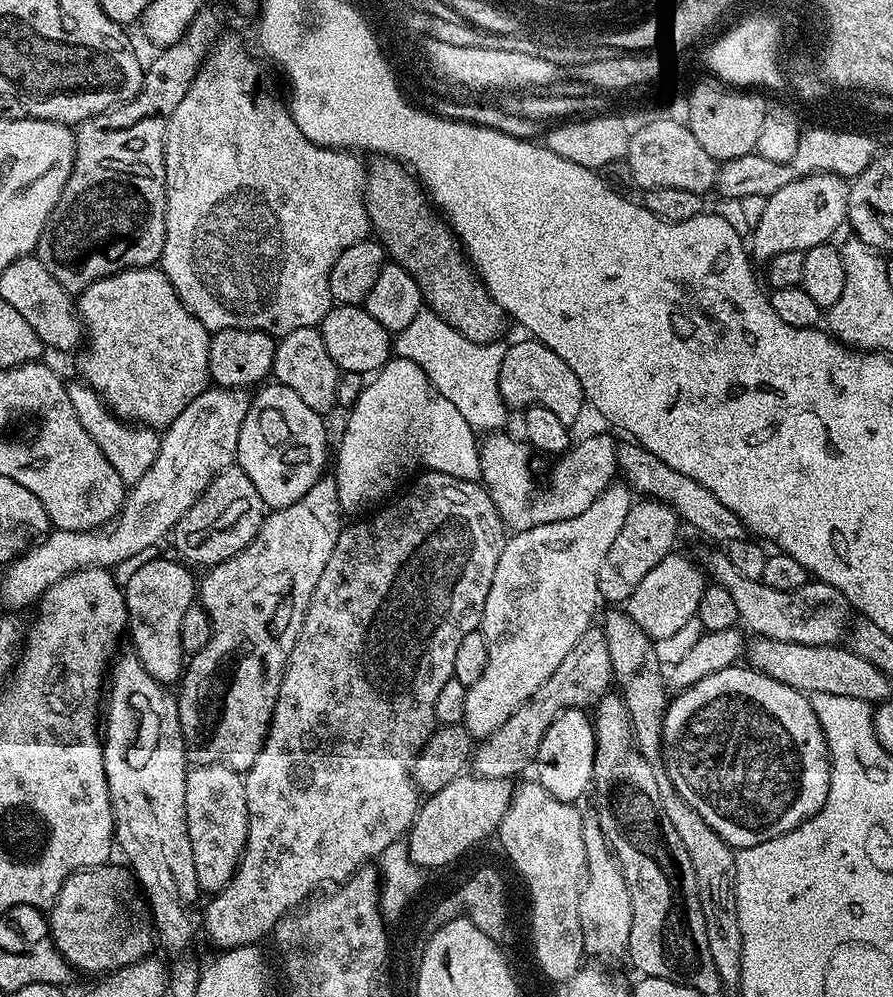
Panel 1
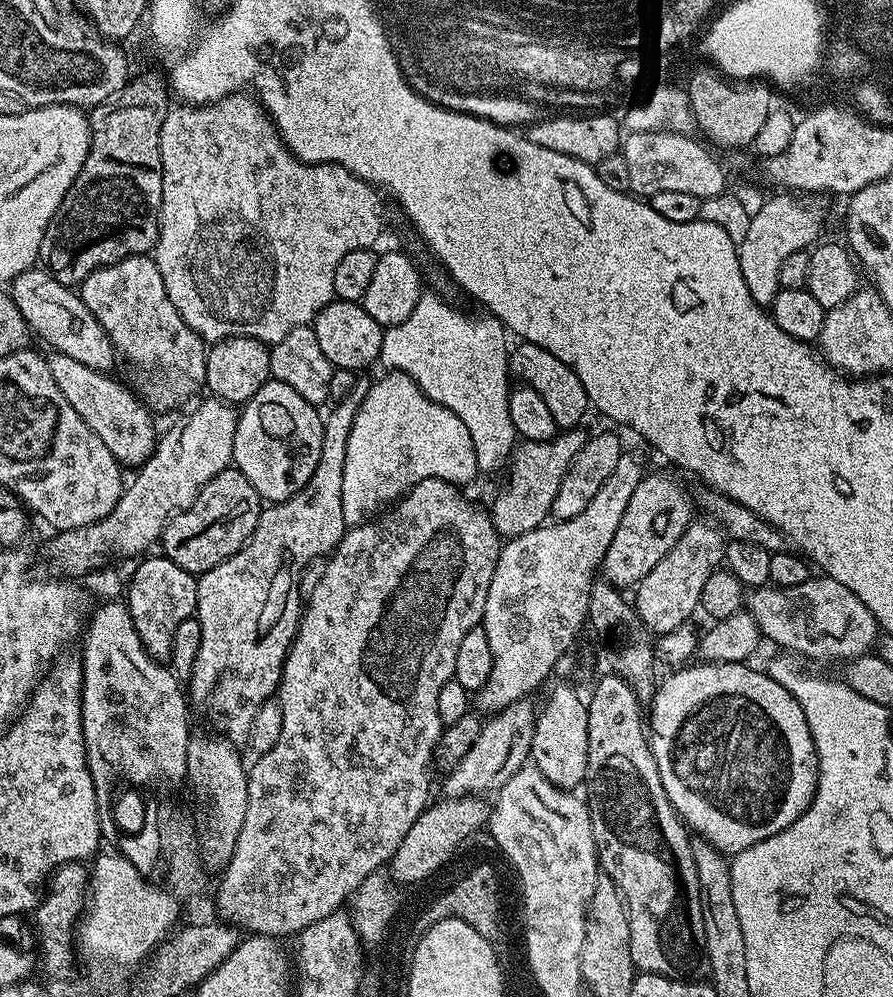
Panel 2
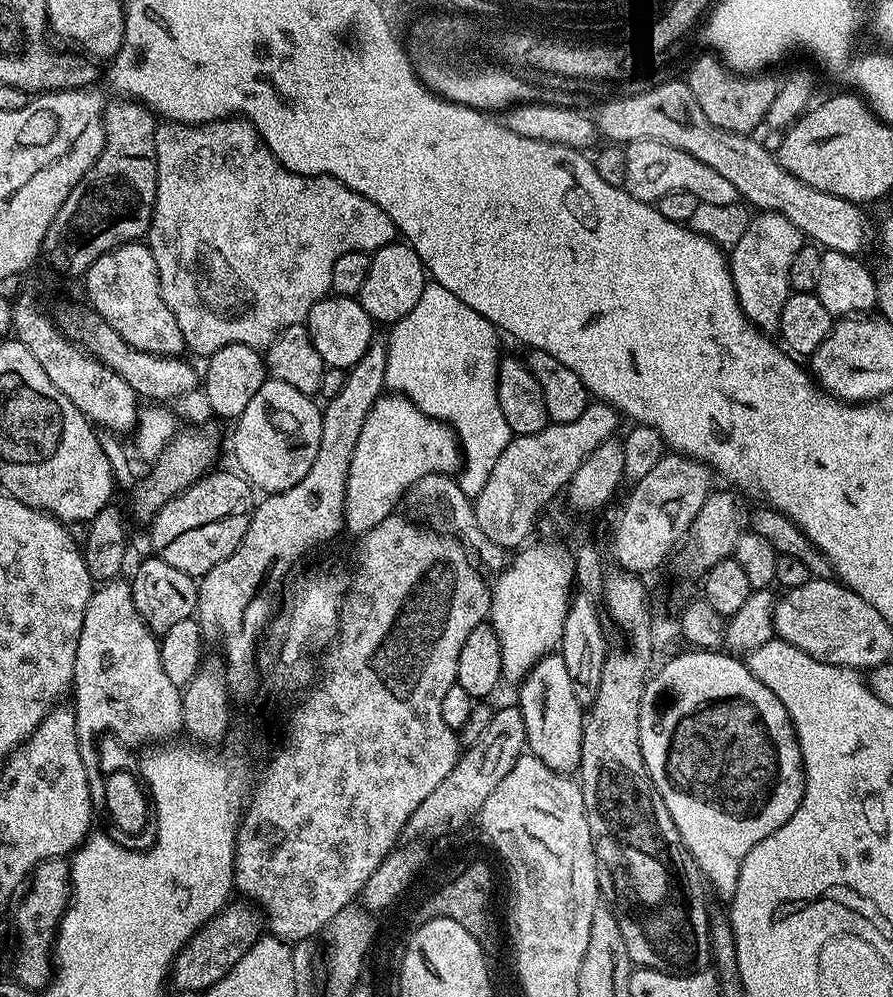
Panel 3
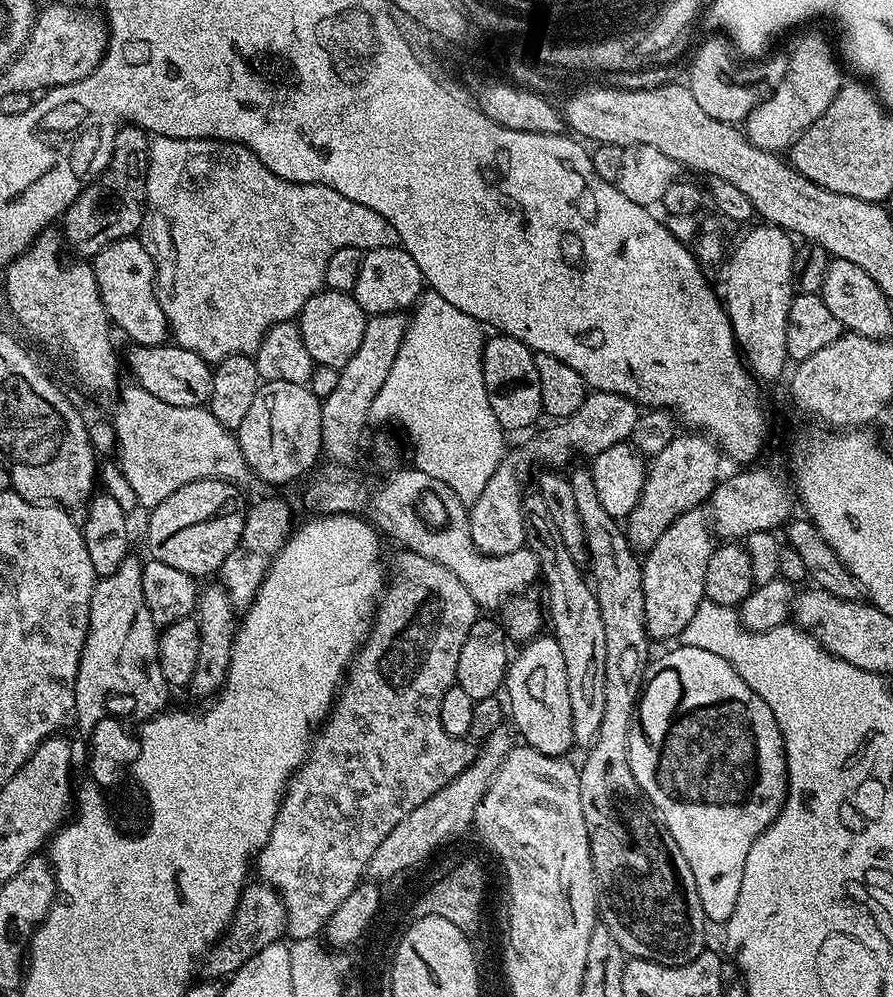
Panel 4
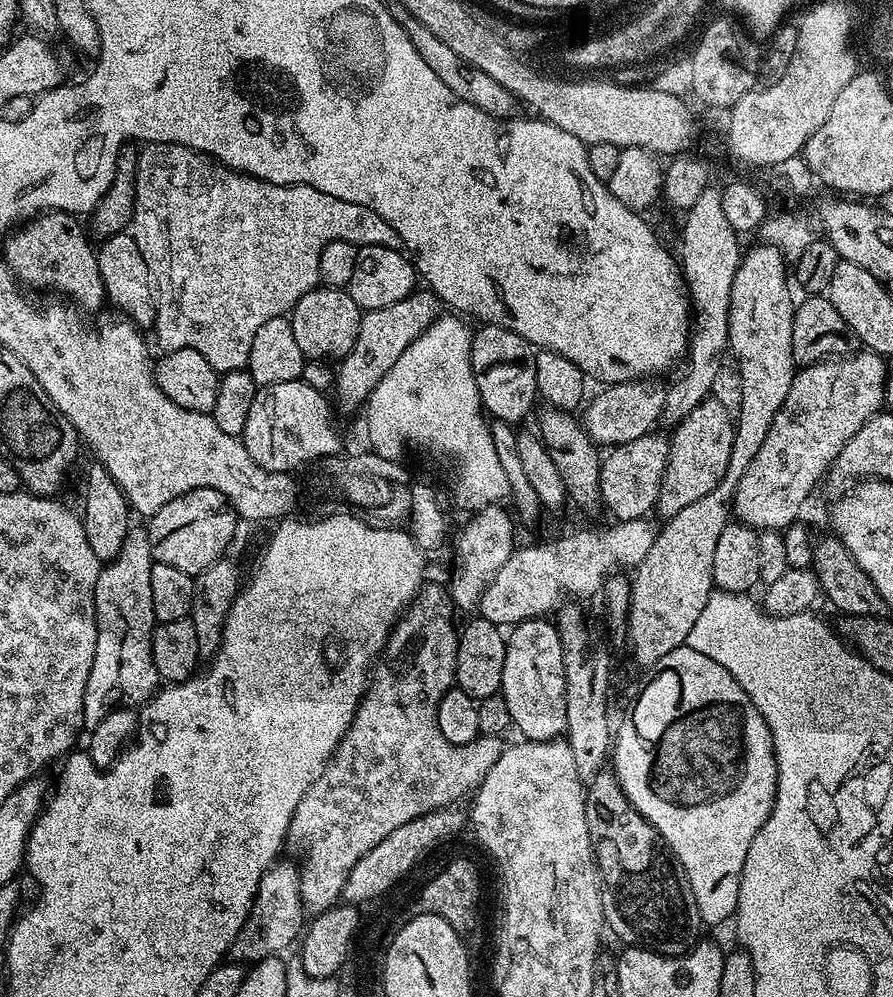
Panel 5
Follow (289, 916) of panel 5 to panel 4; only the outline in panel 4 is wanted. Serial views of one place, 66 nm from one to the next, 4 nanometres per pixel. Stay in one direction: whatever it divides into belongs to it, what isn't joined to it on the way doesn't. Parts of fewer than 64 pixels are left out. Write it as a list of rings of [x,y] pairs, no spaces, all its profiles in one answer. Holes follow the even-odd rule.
[[[255,883],[245,885],[234,918],[224,935],[211,946],[203,961],[202,970],[205,970],[204,974],[209,979],[222,980],[236,973],[263,947],[281,941],[287,931],[288,916],[280,896],[267,884]]]

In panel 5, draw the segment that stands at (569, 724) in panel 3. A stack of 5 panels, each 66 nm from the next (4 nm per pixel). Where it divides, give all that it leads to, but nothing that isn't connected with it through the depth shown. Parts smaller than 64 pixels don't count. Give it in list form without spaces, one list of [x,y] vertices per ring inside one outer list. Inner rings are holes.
[[[537,618],[534,620],[524,620],[521,624],[515,625],[507,633],[506,636],[506,662],[502,666],[502,682],[500,683],[499,695],[504,697],[504,701],[506,702],[506,707],[510,709],[510,718],[512,719],[515,731],[520,731],[519,734],[525,740],[555,740],[557,738],[563,737],[566,733],[566,678],[564,677],[564,663],[562,662],[562,642],[560,641],[560,635],[558,634],[558,630],[556,629],[555,623],[551,619],[548,618]]]

